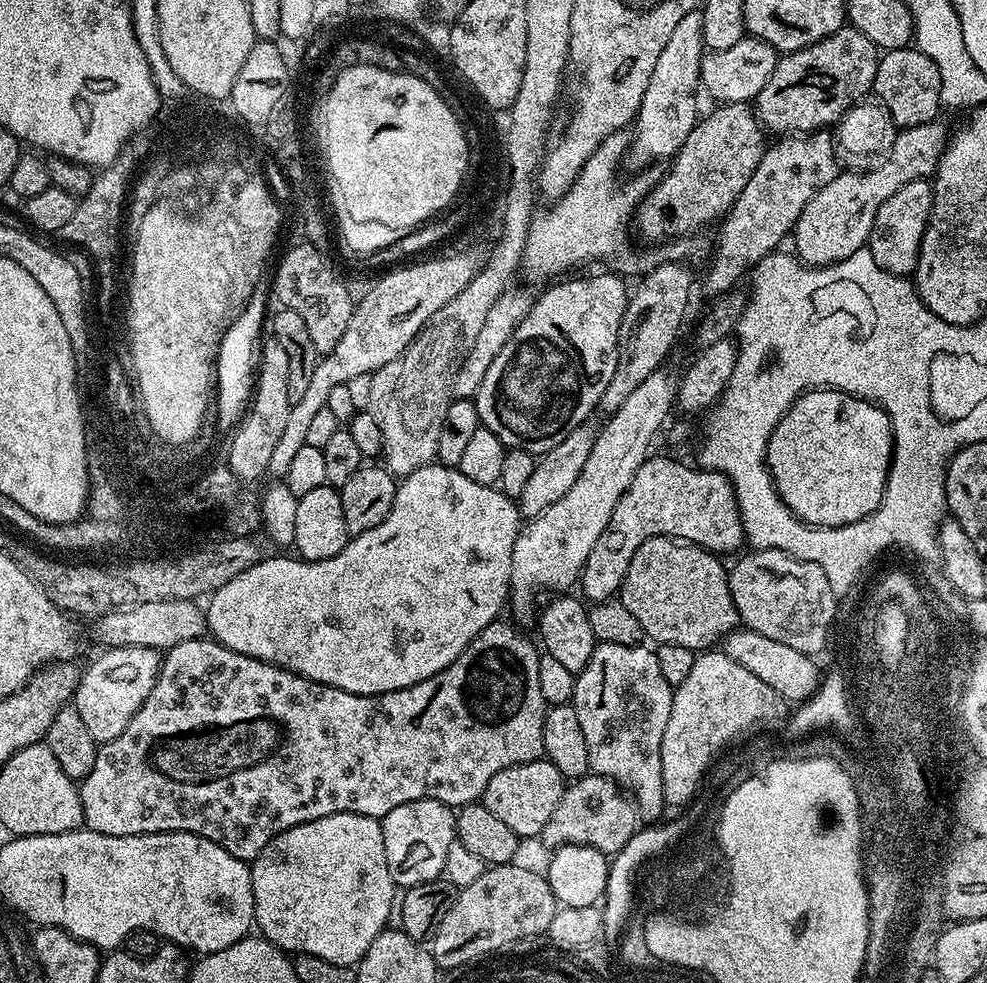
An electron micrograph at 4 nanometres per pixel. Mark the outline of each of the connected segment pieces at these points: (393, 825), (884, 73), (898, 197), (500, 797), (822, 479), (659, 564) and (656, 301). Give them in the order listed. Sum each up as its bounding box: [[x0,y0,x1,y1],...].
[[380,800,458,889],[872,46,942,130],[866,179,932,277],[482,758,566,838],[765,389,894,528],[618,536,738,650],[598,262,692,413]]

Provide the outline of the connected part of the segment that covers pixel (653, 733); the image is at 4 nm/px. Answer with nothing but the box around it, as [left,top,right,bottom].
[570,643,674,822]

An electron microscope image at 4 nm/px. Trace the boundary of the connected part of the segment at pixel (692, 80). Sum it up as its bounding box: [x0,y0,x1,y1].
[630,10,706,160]

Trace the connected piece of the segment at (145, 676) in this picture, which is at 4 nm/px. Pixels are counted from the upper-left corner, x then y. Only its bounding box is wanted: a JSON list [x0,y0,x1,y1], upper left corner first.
[74,648,162,742]

